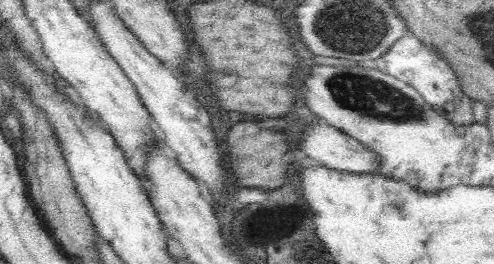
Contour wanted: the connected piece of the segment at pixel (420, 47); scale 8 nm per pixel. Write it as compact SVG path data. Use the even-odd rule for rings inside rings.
M406 31L401 38L385 51L379 58L373 59L373 68L393 78L408 84L421 99L438 113L443 113L453 124L464 127L473 123L471 119L471 100L463 94L457 84L457 75L453 73L451 65L441 57L435 55L431 47L421 43L417 37Z

